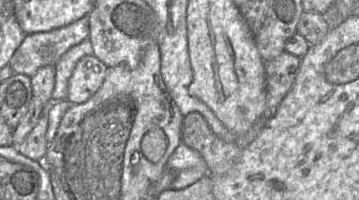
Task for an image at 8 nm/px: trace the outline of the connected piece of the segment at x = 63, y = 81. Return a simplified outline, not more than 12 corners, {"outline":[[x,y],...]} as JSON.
{"outline":[[87,38],[71,47],[55,65],[53,100],[67,100],[77,62],[93,55]]}

